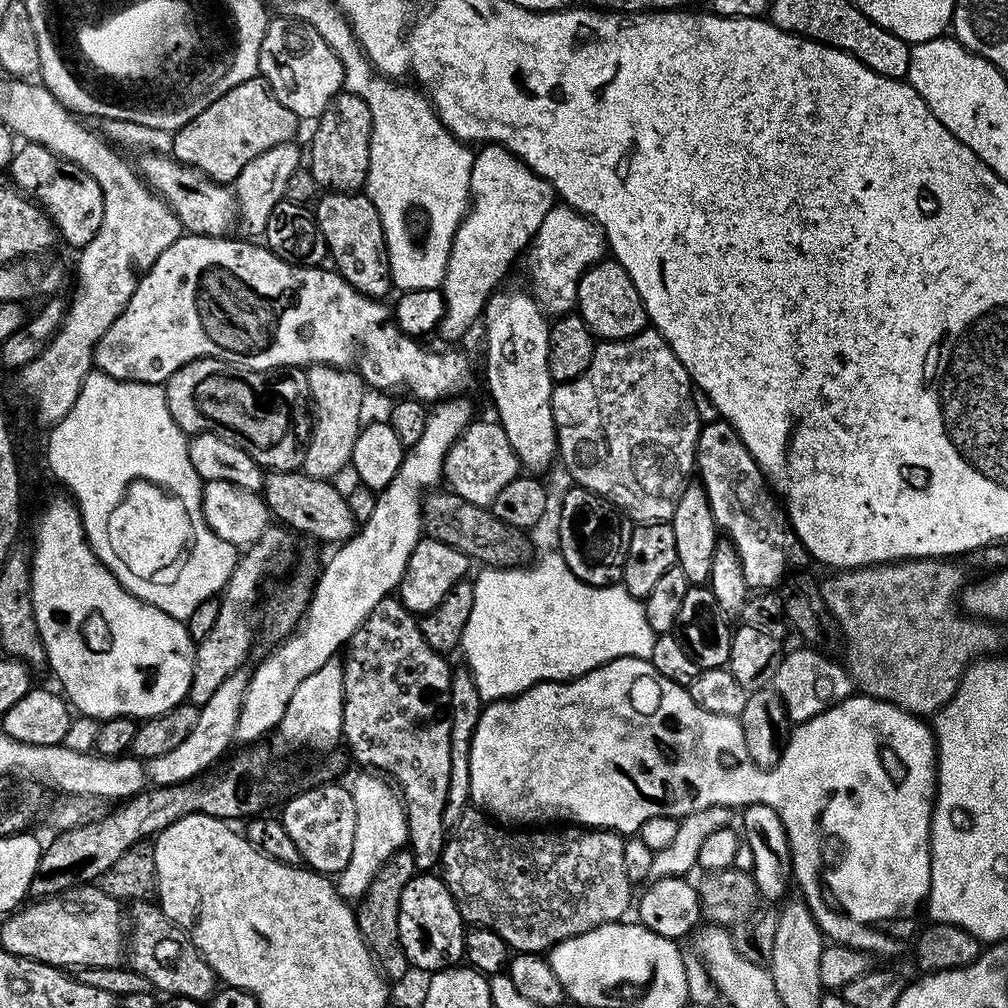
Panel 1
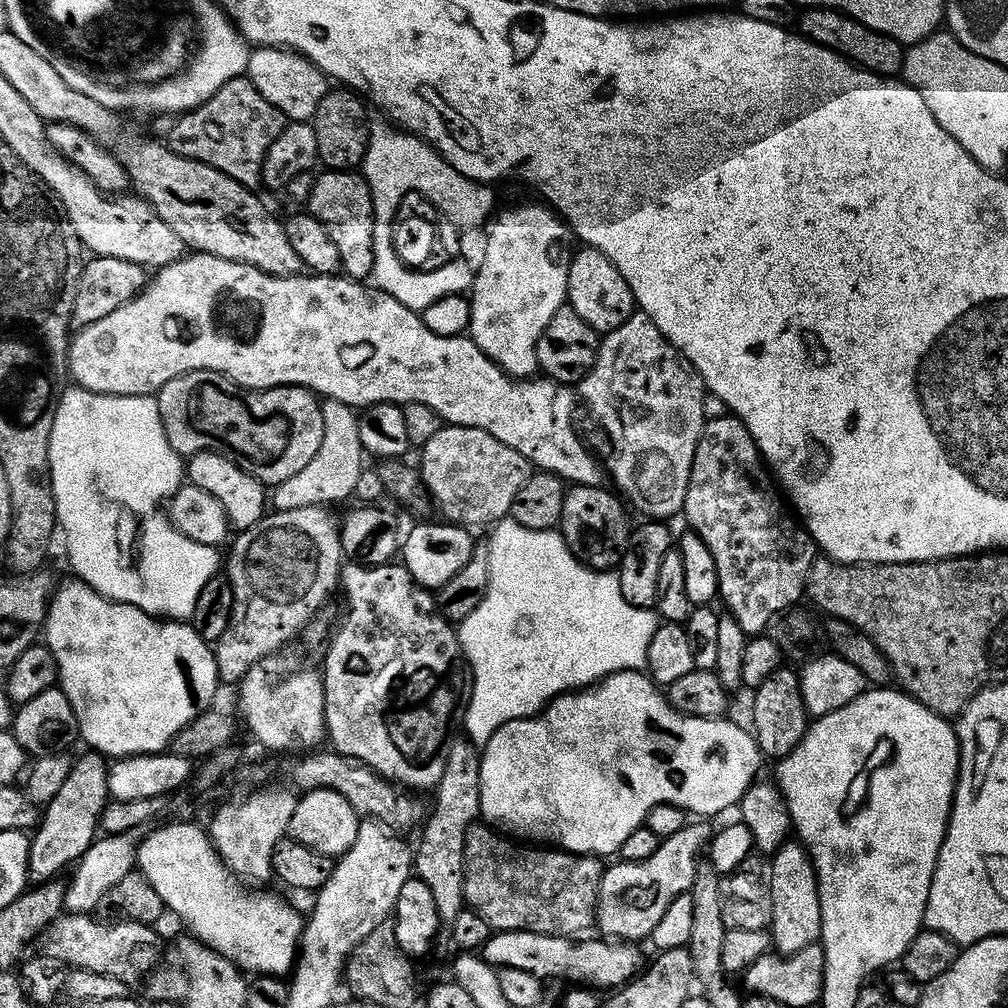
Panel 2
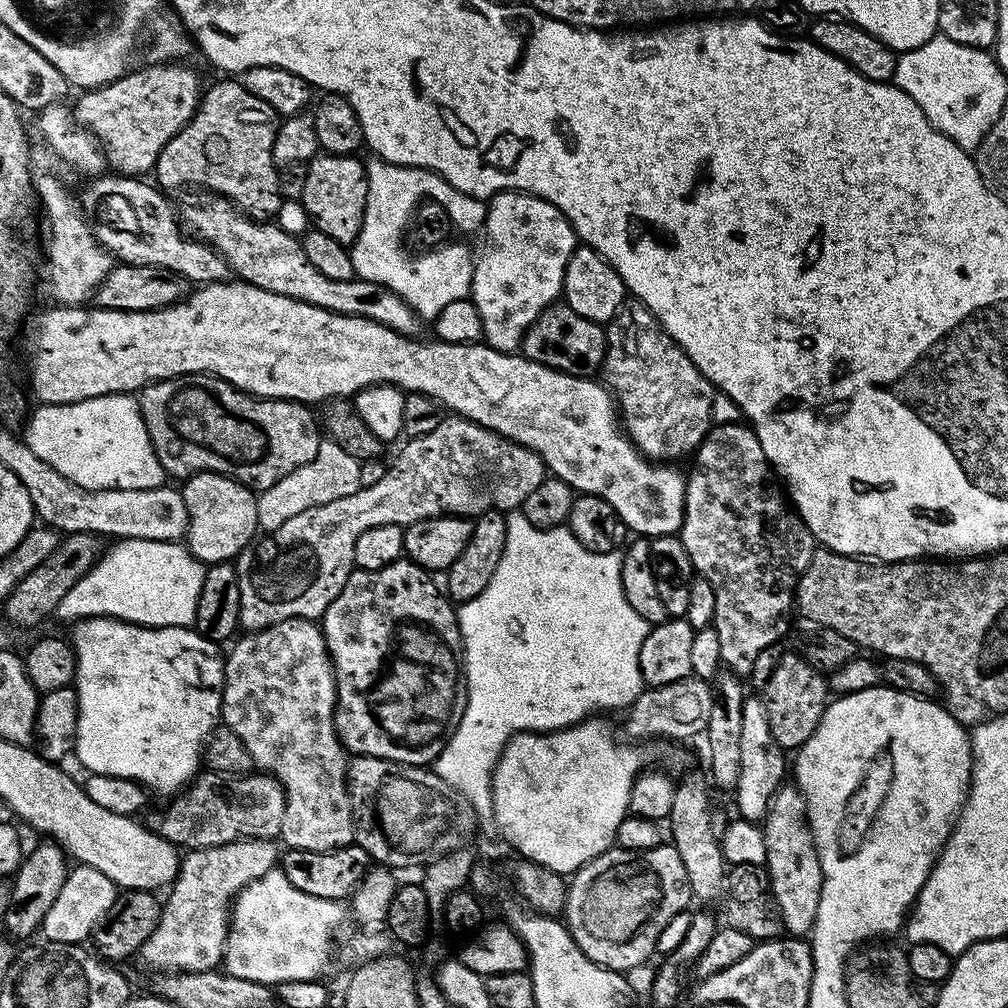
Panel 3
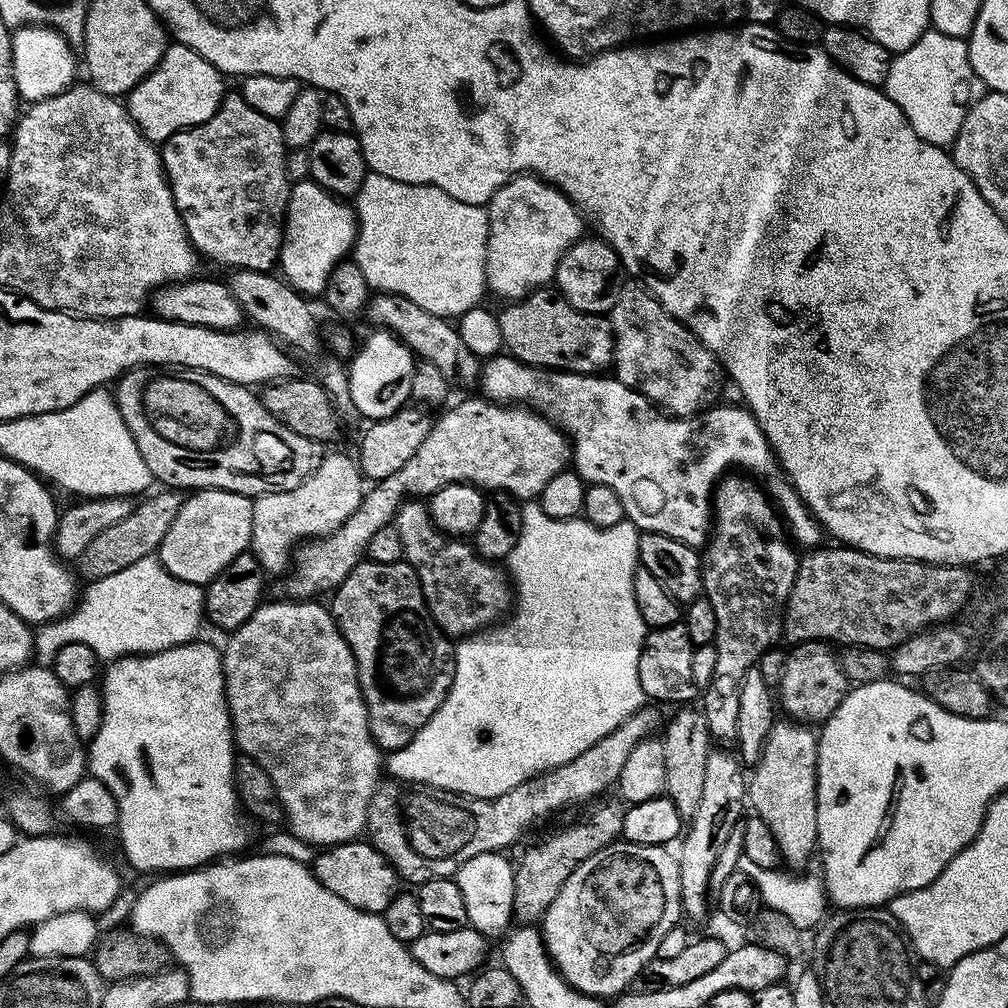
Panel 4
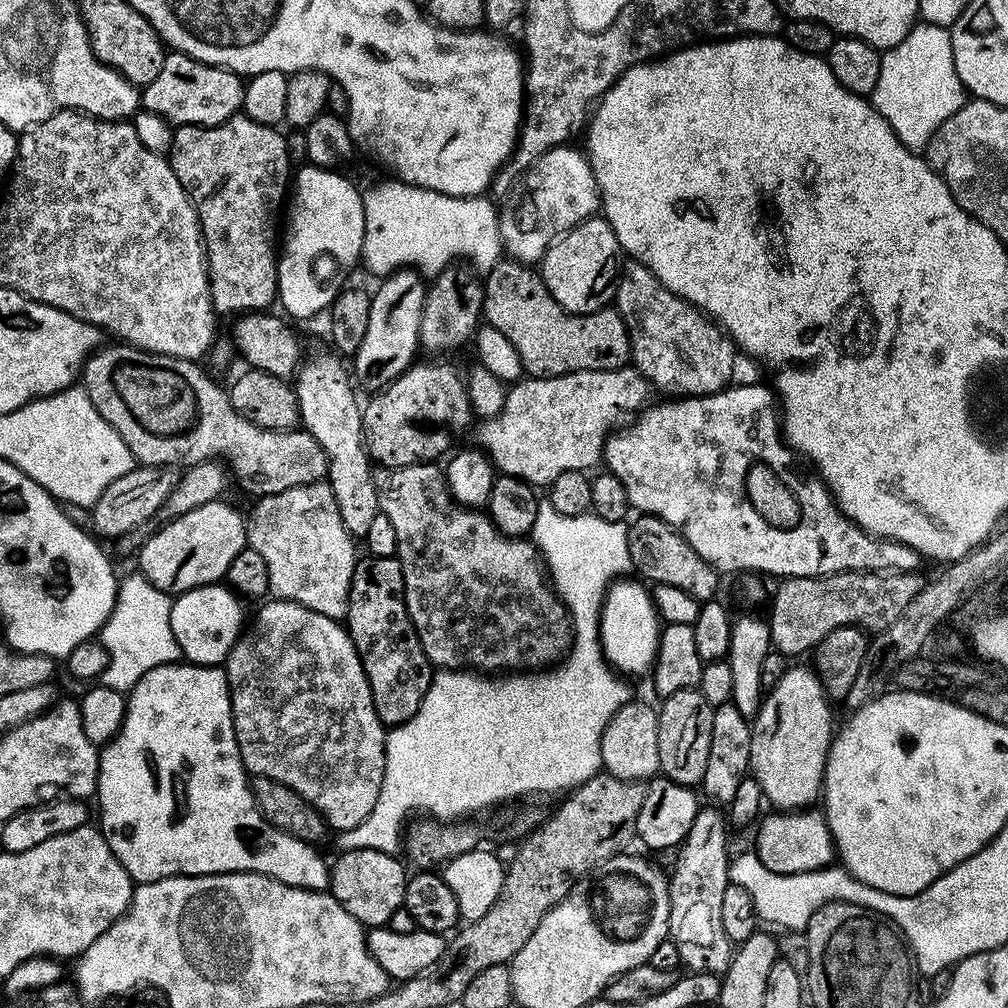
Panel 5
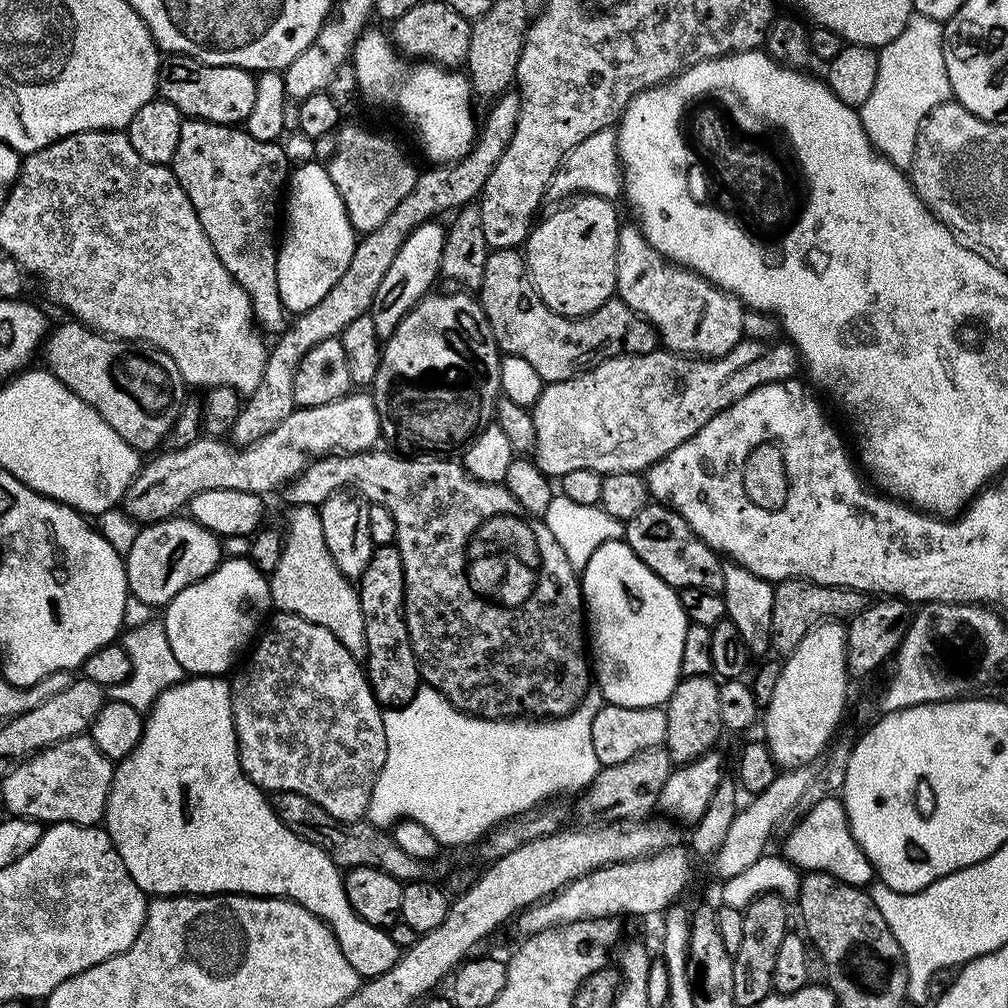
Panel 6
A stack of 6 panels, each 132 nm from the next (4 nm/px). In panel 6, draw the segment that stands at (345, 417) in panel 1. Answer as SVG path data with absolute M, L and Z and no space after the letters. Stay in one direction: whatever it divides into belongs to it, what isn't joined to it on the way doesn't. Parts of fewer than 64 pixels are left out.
M297 504L288 516L288 533L283 533L284 549L278 566L270 573L272 608L276 612L298 614L306 622L326 626L354 658L363 661L368 654L366 626L362 614L362 602L357 585L338 570L330 550L326 550L326 538L322 538L322 518L311 504Z

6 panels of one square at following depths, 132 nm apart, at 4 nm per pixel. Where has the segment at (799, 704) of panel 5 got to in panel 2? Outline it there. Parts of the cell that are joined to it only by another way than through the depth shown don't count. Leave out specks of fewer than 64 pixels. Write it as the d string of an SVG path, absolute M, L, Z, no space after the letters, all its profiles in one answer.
M789 838L777 852L771 853L772 873L766 876L772 903L772 923L770 944L781 954L793 954L806 946L817 943L820 938L820 887L816 881L816 871L807 850L799 840Z

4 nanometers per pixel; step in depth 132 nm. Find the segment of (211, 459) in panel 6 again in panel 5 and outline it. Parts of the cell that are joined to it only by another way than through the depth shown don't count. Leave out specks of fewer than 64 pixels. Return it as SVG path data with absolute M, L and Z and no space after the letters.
M140 464L122 474L122 478L114 478L114 482L110 482L110 486L106 486L106 490L102 490L100 497L91 505L93 528L91 531L97 537L119 538L130 530L144 528L147 520L159 513L166 498L170 498L177 475L177 469L172 466L155 468L153 464Z

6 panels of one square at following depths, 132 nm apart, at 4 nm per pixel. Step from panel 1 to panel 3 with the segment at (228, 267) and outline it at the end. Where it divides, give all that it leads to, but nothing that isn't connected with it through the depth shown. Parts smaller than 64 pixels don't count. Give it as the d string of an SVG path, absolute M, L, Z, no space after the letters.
M229 278L227 280L222 280L218 284L202 284L199 285L195 290L189 291L188 295L184 297L183 300L179 300L178 303L172 308L163 308L162 310L154 310L153 312L119 312L118 310L106 310L105 308L98 308L95 306L52 306L52 309L49 312L40 312L36 317L33 315L31 319L27 321L26 332L28 328L28 380L32 383L32 392L31 395L37 396L37 401L40 404L73 404L74 402L82 402L83 400L89 400L90 398L98 398L99 396L118 396L121 394L136 394L139 393L140 389L151 384L154 380L169 380L172 376L190 376L193 374L207 374L210 376L218 376L220 379L224 380L228 384L234 385L234 387L240 389L241 392L246 392L250 396L259 396L261 398L271 398L273 400L298 400L301 404L306 404L309 406L315 405L315 400L320 400L319 402L327 402L337 398L352 398L355 397L357 392L361 392L363 388L375 388L378 384L390 384L394 388L399 388L405 393L409 392L421 392L426 394L430 398L434 398L438 403L443 404L445 409L449 413L455 414L457 416L462 416L466 420L473 420L475 424L481 424L486 426L490 430L494 430L499 434L499 436L506 437L507 440L513 440L516 444L521 444L530 449L531 452L536 452L540 456L540 461L543 462L545 469L551 475L557 476L562 482L566 482L571 486L577 493L583 494L585 496L597 496L602 498L606 502L610 502L610 506L614 506L614 510L618 514L618 518L622 518L622 522L627 526L629 533L639 534L644 538L655 538L657 536L670 536L676 533L679 533L680 524L684 520L684 485L686 483L685 473L682 471L679 472L679 467L673 466L668 462L653 462L647 459L642 455L641 452L636 448L636 445L632 443L628 438L628 433L624 431L622 427L622 421L618 415L618 409L616 406L616 401L609 389L605 387L603 383L597 382L595 379L586 377L586 376L571 376L565 372L559 372L553 368L547 368L542 366L538 362L533 360L527 360L523 354L513 354L511 352L499 352L497 348L489 348L487 343L481 342L478 344L447 344L441 340L435 338L429 338L429 340L424 340L425 338L413 338L410 336L399 336L394 330L390 330L386 326L382 326L378 322L374 322L370 318L362 318L361 316L347 316L346 314L338 314L337 312L331 312L330 310L322 310L322 306L310 306L310 302L298 302L294 298L286 298L282 294L270 294L270 290L262 290L258 286L253 284L245 284L243 280L239 278Z

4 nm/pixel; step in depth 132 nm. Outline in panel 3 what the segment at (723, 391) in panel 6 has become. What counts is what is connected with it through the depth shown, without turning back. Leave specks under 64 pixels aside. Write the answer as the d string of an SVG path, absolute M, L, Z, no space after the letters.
M455 414L449 415L442 422L442 426L436 427L430 434L411 437L407 443L408 445L397 454L396 461L387 465L381 480L374 482L374 486L359 488L354 494L346 494L346 498L334 498L334 502L326 502L322 506L310 506L310 510L302 510L302 514L294 514L294 518L289 518L287 522L282 522L282 526L278 526L278 530L253 539L252 543L247 544L242 549L234 563L238 574L238 592L240 594L240 628L245 633L257 632L271 624L286 622L290 618L319 621L323 617L326 606L330 606L330 602L334 602L334 598L338 598L342 586L346 586L346 578L350 578L350 574L356 568L354 546L358 546L358 538L366 530L374 530L374 526L398 526L399 528L404 528L414 522L422 522L426 518L434 518L435 516L475 518L491 508L497 508L499 512L507 514L519 509L526 502L528 495L538 487L538 482L542 482L546 478L546 469L543 462L540 461L538 453L531 452L526 446L516 444L513 440L507 440L504 436L499 436L497 432L490 430L486 426L475 424L473 420L466 420L464 417Z

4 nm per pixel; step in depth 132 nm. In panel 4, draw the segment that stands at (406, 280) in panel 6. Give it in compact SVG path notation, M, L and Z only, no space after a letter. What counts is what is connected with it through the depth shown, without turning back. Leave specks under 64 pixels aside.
M372 330L369 333L364 345L355 349L352 365L349 363L346 368L352 408L360 411L365 421L388 420L403 409L400 407L404 403L412 400L410 382L418 360L393 332Z

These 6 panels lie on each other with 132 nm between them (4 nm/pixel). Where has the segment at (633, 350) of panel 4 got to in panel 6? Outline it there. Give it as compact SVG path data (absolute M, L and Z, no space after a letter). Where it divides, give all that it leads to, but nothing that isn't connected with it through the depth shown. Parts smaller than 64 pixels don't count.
M621 223L616 251L615 295L630 310L649 320L669 352L693 358L715 358L730 354L745 339L746 309L730 292L723 292L689 268L673 264L644 237L635 223Z

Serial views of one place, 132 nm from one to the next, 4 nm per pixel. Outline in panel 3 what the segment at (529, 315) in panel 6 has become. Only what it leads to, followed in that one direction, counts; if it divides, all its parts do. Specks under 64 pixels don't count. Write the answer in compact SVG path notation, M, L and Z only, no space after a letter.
M557 302L546 306L542 314L534 318L524 335L522 354L527 360L533 360L547 368L571 376L592 378L603 369L607 345L605 329L597 321L582 318L582 314L578 314L569 304Z

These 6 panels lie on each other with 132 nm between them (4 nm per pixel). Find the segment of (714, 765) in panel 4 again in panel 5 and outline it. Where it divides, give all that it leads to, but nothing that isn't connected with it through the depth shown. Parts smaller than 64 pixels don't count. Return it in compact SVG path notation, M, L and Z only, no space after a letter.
M716 806L701 807L700 812L694 818L694 826L690 826L690 834L675 853L675 856L677 855L676 869L670 872L668 882L668 893L670 894L668 934L674 946L678 946L681 965L692 972L723 974L728 969L734 951L732 939L722 927L722 898L726 895L726 886L730 883L728 879L730 855L728 856L727 848L730 824L725 813L723 816L721 812L723 811Z

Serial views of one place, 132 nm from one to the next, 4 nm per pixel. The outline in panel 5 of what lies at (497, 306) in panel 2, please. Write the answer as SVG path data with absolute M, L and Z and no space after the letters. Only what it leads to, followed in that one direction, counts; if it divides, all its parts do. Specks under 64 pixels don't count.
M573 146L546 150L534 166L527 168L518 183L508 193L499 209L500 237L505 253L511 259L539 262L548 245L565 232L576 228L583 220L593 219L601 211L600 191L587 155Z

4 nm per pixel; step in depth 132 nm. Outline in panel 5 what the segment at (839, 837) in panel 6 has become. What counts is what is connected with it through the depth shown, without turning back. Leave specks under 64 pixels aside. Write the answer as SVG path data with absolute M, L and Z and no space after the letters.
M776 810L771 814L773 816L765 815L755 825L754 851L762 866L766 866L766 870L774 870L774 874L802 874L829 867L833 863L834 845L823 811Z

